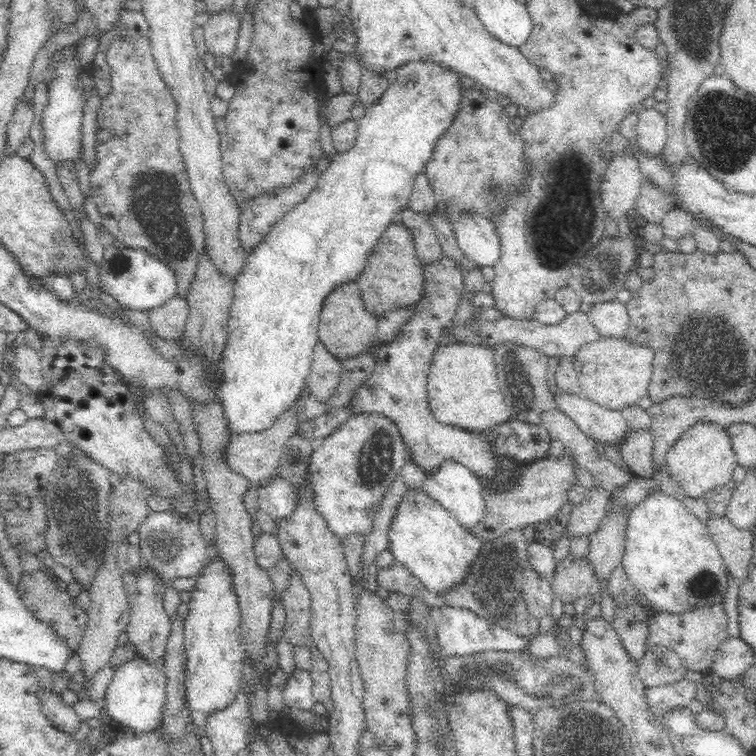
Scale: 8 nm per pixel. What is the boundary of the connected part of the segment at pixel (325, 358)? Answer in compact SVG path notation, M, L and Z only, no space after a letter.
M320 341L313 347L310 373L305 384L310 388L311 394L316 400L326 404L326 401L330 400L332 394L337 390L341 365L340 361L326 352L324 345Z

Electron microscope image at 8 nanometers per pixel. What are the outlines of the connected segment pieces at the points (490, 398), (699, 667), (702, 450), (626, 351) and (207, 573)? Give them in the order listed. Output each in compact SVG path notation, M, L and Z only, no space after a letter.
M453 342L438 346L427 377L427 392L430 411L442 424L488 433L510 419L498 383L495 349L484 344Z
M716 605L708 607L707 609L688 610L684 612L684 614L676 616L672 616L666 611L654 610L649 619L647 644L662 644L664 646L669 646L678 654L681 664L684 665L687 670L694 670L694 672L703 673L706 670L712 669L716 654L718 654L719 646L729 637L728 631L726 631L726 628L728 628L728 617L726 616L723 605Z
M698 420L674 442L664 454L670 477L673 477L688 496L704 498L707 491L720 488L732 480L737 462L736 454L726 428L714 421Z
M602 336L582 344L570 357L585 399L606 409L620 410L638 404L647 395L652 375L652 352L621 337Z
M221 554L206 562L195 577L196 583L187 602L188 614L183 620L185 638L186 698L200 735L204 732L204 718L210 710L230 704L238 694L238 682L243 665L243 652L238 639L240 605L234 586L231 566Z

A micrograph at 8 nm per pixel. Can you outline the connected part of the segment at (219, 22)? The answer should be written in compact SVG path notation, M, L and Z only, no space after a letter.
M232 10L214 13L209 16L204 29L205 52L210 56L230 56L235 50L239 34L240 16Z

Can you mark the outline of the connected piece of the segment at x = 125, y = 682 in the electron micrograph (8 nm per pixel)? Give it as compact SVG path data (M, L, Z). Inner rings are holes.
M138 657L115 668L112 680L103 696L106 704L104 709L108 716L122 726L128 726L132 732L148 734L154 731L161 720L164 692L166 692L164 672L163 666L152 667Z

